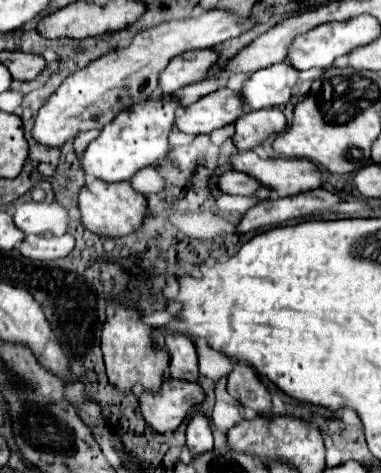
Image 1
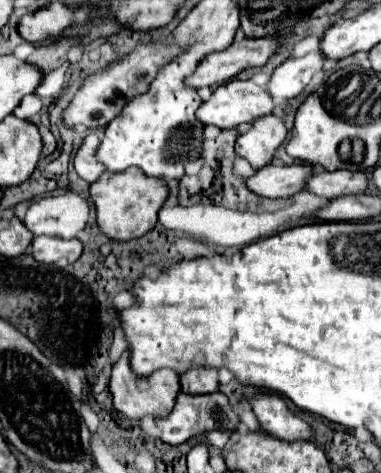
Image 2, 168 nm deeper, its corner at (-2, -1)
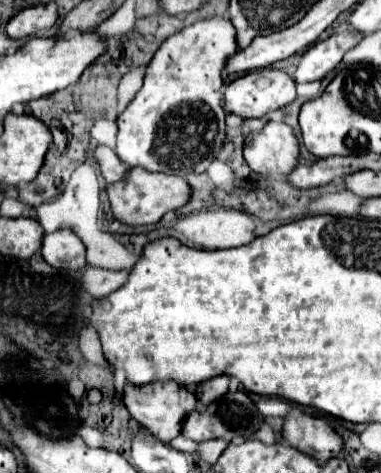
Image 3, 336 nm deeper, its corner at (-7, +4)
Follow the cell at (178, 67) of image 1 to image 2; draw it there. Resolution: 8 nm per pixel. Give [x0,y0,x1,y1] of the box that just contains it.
[184,36,278,90]

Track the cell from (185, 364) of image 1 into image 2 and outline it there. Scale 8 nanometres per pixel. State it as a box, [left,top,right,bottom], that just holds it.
[180,368,218,394]

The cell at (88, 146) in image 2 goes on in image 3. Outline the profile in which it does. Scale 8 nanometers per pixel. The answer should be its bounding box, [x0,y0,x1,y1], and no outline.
[95,145,127,183]

